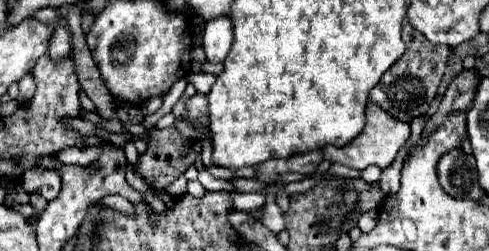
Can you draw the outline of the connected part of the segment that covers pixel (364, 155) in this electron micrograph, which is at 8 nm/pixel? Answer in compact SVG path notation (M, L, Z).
M370 102L368 108L366 108L366 126L360 132L360 136L354 138L344 148L326 146L322 152L324 152L326 160L336 162L336 164L344 164L344 166L350 166L350 168L356 168L356 170L364 170L366 166L372 166L372 164L384 170L384 168L388 168L394 162L398 150L406 144L408 138L410 138L410 124L408 122L396 120L394 116L390 116L388 112L384 112L378 104Z

